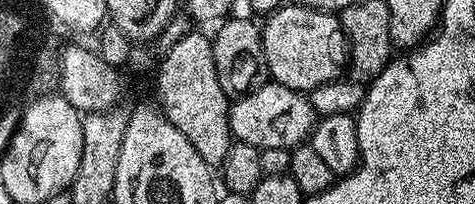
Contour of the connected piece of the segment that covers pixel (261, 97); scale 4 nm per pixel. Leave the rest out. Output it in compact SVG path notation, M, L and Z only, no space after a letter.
M274 82L262 84L256 92L238 97L231 104L231 135L240 144L251 144L260 150L265 148L299 147L310 137L317 117L311 109L310 99L304 93L294 92Z

